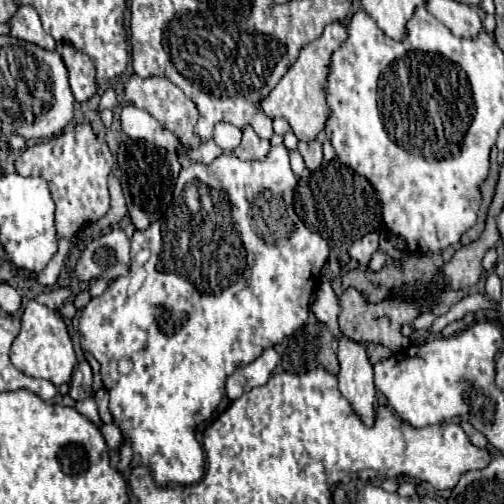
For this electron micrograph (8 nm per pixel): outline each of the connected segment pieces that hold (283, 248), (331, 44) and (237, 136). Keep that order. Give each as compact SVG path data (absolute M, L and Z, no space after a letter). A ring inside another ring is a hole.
M275 146L271 148L269 156L261 162L243 162L235 156L221 154L211 164L199 164L191 162L185 164L179 172L175 190L173 190L173 208L171 212L161 218L159 222L153 222L145 232L135 232L131 238L131 270L127 276L121 276L113 280L113 284L107 288L105 294L91 298L91 302L81 310L79 318L79 336L81 336L81 348L89 354L93 354L101 364L101 376L103 384L111 396L109 410L113 414L113 422L119 426L123 438L127 438L133 446L133 460L131 466L145 464L151 468L153 478L157 484L167 486L169 482L177 484L193 484L203 478L203 448L199 446L195 438L197 424L203 424L211 420L215 408L219 406L221 398L225 396L225 380L231 376L239 366L251 364L265 348L281 344L287 336L291 336L297 328L301 328L309 316L309 300L319 284L319 272L329 256L329 242L317 234L305 228L305 224L299 220L299 216L293 210L293 188L297 186L297 178L289 166L287 148ZM189 284L197 298L189 298ZM129 356L133 368L129 374L121 374L117 370L117 362Z
M339 22L327 24L319 38L301 48L297 62L287 70L287 74L279 80L279 84L259 104L261 112L267 114L269 118L283 116L289 122L291 130L295 132L297 140L311 142L325 128L325 120L329 118L329 106L325 104L325 86L323 86L325 72L329 72L329 56L333 54L333 50L341 46L341 42L345 42L345 36L347 32L343 24Z
M219 122L217 126L215 126L215 136L213 136L213 140L223 148L223 150L233 150L239 142L241 142L241 130L239 128L235 128L235 126L231 126L231 124L227 124L227 122Z

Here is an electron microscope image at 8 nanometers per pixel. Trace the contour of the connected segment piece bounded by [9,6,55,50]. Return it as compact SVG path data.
M19 6L13 14L11 22L11 34L19 40L33 42L45 50L55 50L55 40L51 34L47 34L41 26L41 20L37 16L37 10L33 6Z

